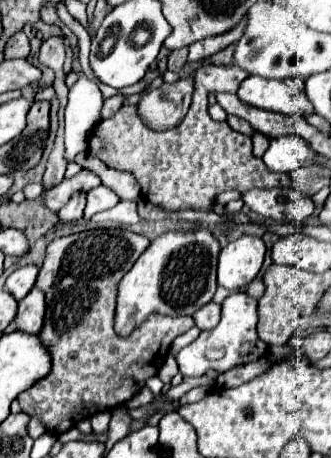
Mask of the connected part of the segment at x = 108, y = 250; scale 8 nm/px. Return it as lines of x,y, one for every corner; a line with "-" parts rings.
125,229
83,231
77,235
53,239
49,243
47,257
45,263
41,265
35,287
39,287
47,299
45,321
43,321
43,329
39,331
39,339
49,349
51,373
17,397
21,409
31,417
37,417
45,425
47,433
51,435
65,433
81,419
89,419
99,411
109,411
113,407
125,405
131,397
135,397
141,391
141,387
149,377
159,373
173,339
195,325
193,317
153,315
129,337
119,337
113,331
117,283
133,267
133,263
149,247
149,243
151,241
145,235
137,235

